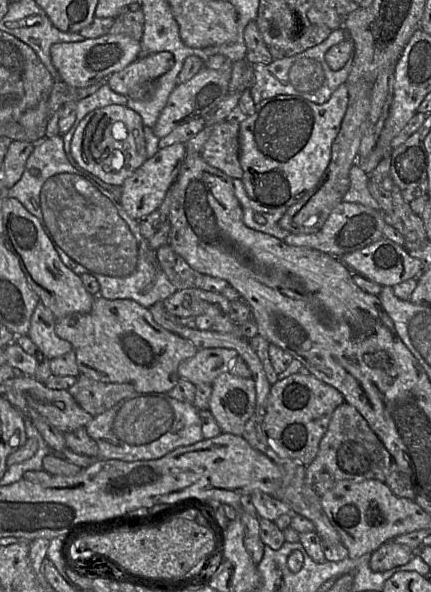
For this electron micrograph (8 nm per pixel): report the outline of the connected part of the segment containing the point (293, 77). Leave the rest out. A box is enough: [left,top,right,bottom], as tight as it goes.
[254,28,353,104]

